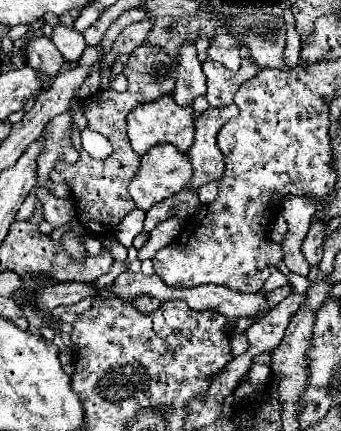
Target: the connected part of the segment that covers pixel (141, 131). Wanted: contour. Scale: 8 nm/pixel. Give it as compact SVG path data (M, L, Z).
M163 95L157 103L147 103L141 107L135 107L131 115L127 117L127 135L131 141L133 151L143 157L151 147L161 143L175 145L181 153L187 153L187 149L193 145L193 133L195 133L195 119L191 107L177 107L173 103L171 95Z

